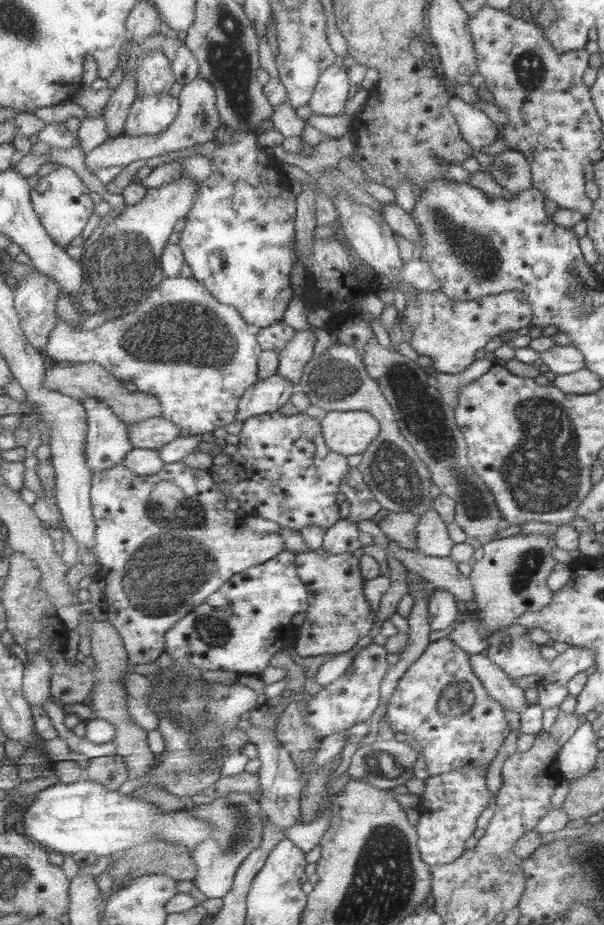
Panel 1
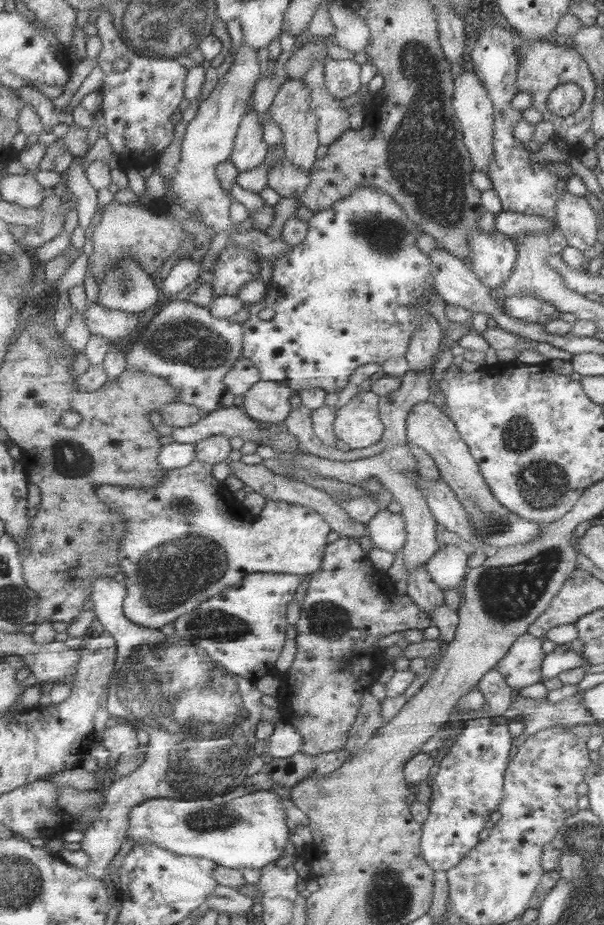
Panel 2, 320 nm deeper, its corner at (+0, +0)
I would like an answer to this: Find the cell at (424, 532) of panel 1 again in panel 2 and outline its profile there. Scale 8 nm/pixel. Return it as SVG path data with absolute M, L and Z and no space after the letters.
M380 510L369 522L369 540L381 550L403 552L407 542L406 520L402 513Z

